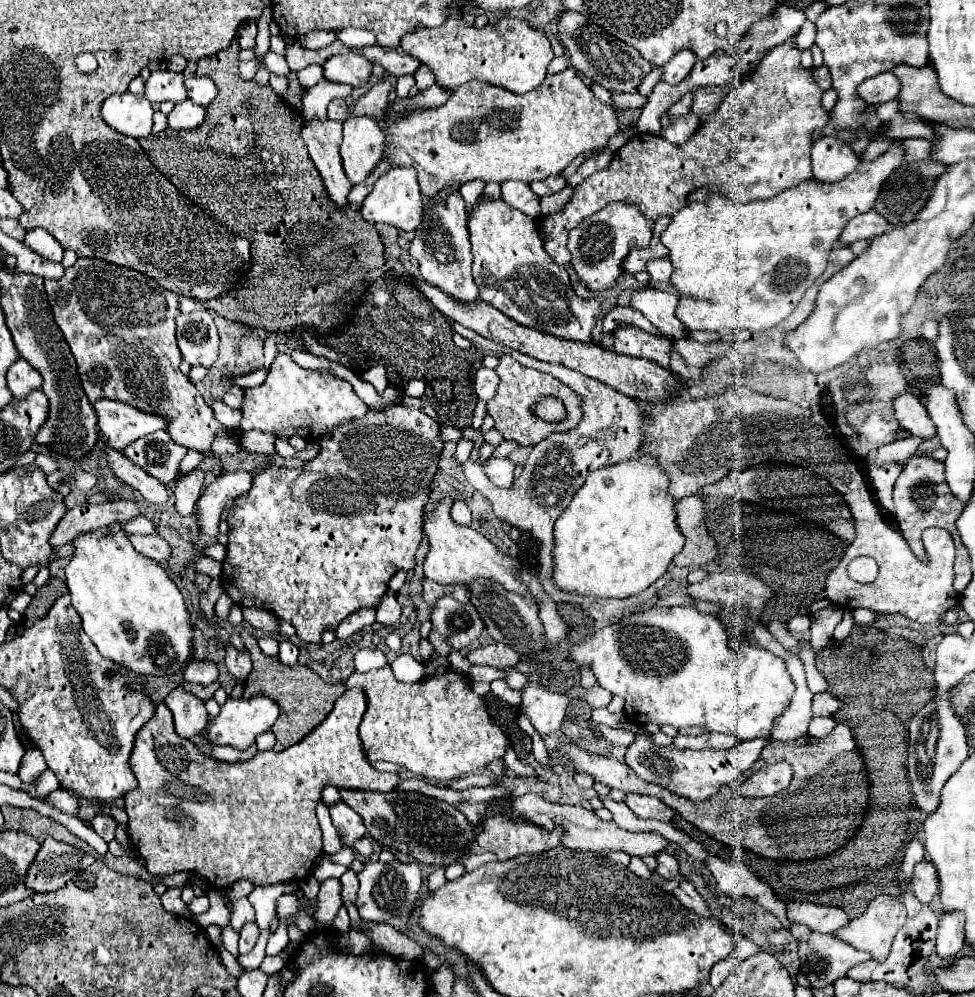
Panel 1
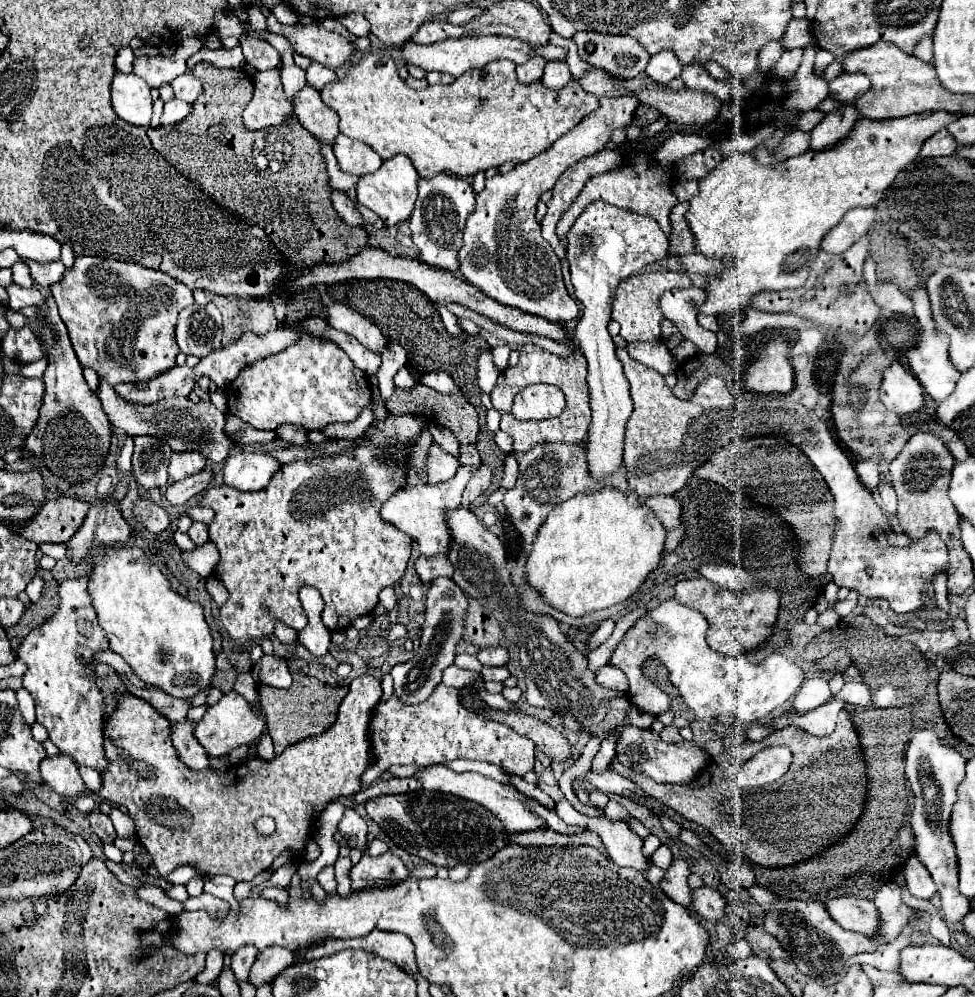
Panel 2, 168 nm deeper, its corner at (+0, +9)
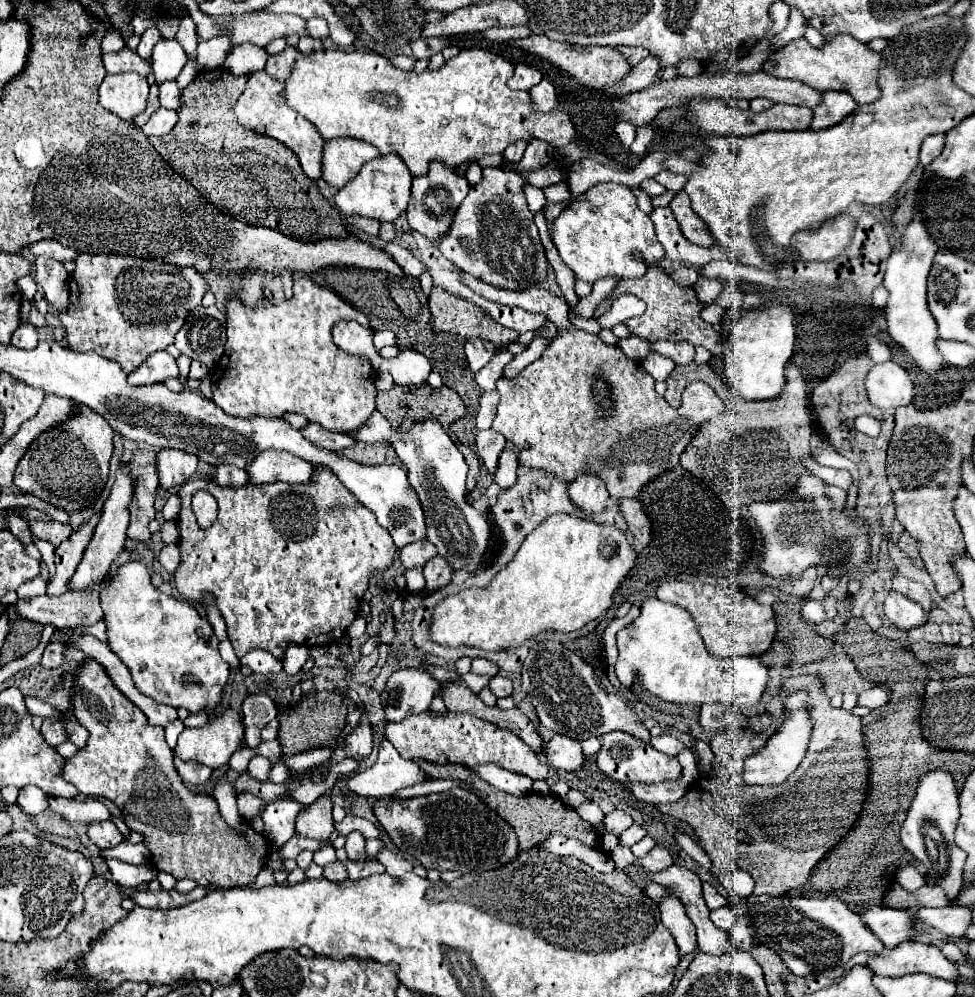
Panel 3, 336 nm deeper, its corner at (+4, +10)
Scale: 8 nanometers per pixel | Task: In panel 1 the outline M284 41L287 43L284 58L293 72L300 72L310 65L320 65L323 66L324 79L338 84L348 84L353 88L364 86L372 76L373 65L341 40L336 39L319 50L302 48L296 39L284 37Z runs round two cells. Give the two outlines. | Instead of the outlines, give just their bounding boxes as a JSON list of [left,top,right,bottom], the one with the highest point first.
[[284,37,353,72],[323,51,373,88]]

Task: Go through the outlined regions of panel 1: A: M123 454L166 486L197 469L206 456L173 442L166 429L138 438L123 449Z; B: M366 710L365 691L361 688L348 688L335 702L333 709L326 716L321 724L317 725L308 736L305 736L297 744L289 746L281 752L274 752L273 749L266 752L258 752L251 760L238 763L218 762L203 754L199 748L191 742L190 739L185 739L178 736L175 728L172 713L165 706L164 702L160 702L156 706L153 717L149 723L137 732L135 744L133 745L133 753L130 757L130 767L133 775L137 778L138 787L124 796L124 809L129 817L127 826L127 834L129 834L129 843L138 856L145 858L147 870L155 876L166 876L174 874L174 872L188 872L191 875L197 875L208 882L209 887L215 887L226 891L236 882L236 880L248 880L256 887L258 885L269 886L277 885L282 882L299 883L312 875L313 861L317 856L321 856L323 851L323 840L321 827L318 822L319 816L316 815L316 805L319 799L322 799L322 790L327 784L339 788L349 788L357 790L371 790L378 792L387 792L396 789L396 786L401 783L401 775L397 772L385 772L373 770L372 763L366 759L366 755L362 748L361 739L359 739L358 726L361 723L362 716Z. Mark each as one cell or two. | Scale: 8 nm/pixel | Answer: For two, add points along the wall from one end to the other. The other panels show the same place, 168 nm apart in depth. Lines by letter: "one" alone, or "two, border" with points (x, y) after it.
A: two, border (187, 449), (178, 465), (177, 474), (179, 476)
B: one

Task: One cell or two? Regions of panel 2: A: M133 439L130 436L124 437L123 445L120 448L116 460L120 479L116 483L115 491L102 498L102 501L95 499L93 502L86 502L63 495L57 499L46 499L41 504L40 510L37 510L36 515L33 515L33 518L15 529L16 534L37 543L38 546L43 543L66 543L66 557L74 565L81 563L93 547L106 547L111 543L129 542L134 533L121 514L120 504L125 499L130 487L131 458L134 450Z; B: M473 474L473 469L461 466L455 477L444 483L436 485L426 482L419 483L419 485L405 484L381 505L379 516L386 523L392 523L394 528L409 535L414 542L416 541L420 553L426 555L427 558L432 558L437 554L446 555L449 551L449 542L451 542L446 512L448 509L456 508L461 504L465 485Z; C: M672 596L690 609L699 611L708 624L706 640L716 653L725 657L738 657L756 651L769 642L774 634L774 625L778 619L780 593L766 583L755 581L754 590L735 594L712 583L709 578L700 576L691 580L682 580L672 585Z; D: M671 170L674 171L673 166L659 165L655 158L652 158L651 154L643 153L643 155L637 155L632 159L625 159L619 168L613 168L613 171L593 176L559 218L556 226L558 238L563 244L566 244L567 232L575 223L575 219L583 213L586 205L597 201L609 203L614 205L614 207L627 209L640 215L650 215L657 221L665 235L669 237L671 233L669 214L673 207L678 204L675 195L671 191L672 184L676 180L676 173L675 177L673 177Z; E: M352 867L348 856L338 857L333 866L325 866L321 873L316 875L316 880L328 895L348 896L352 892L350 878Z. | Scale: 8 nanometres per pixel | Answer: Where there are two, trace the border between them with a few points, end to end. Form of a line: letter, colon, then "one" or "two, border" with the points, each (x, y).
A: two, border (90, 502), (82, 523), (65, 542)
B: one
C: one
D: one
E: two, border (333, 866), (334, 880), (336, 893)

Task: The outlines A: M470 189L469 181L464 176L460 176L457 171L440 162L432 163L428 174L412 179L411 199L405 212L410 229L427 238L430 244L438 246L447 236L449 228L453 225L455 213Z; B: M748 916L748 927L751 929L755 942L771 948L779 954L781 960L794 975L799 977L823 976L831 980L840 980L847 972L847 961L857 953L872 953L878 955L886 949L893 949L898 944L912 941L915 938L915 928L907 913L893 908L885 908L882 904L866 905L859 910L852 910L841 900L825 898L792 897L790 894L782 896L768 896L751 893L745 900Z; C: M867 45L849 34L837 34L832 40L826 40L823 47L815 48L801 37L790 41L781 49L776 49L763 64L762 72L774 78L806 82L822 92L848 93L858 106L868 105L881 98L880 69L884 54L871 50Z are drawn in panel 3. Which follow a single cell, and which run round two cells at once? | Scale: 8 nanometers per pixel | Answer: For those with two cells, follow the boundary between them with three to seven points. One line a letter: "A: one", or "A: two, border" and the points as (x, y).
A: one
B: two, border (857, 910), (856, 914), (859, 919), (886, 948)
C: one

